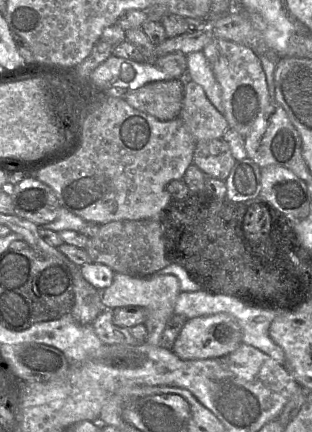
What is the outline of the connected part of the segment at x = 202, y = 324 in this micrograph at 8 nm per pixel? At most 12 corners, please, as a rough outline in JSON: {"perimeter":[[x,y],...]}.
{"perimeter":[[187,319],[172,350],[183,361],[228,355],[241,343],[235,319]]}

